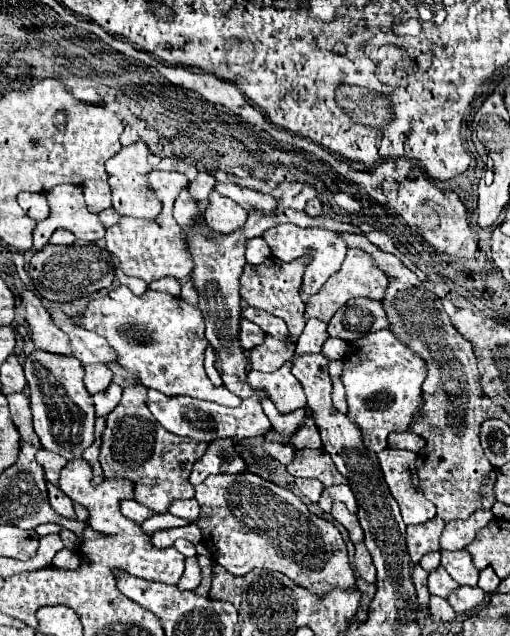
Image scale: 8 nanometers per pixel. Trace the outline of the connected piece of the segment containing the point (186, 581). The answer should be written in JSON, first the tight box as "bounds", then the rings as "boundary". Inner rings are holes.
{"bounds":[177,558,201,590],"boundary":[[[187,558],[185,572],[183,572],[177,588],[181,588],[181,590],[193,590],[193,588],[199,586],[199,582],[201,582],[201,572],[199,572],[197,558]]]}

